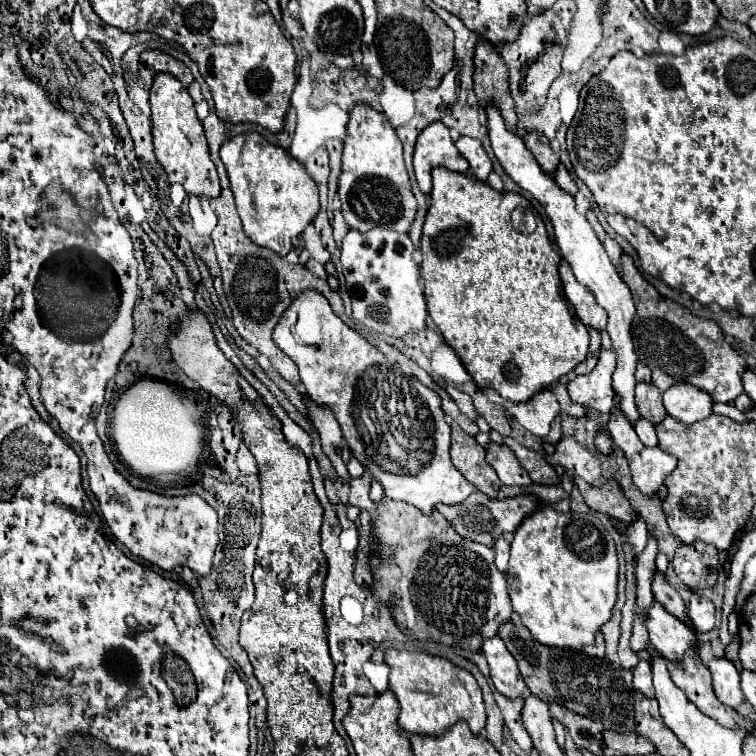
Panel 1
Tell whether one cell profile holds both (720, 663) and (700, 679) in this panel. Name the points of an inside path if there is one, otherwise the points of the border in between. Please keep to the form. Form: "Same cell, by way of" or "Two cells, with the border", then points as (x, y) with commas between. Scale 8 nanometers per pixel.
Two cells, with the border (707, 665), (712, 676), (712, 685), (715, 694), (717, 695), (717, 698), (723, 704), (726, 704), (727, 706), (736, 709)

